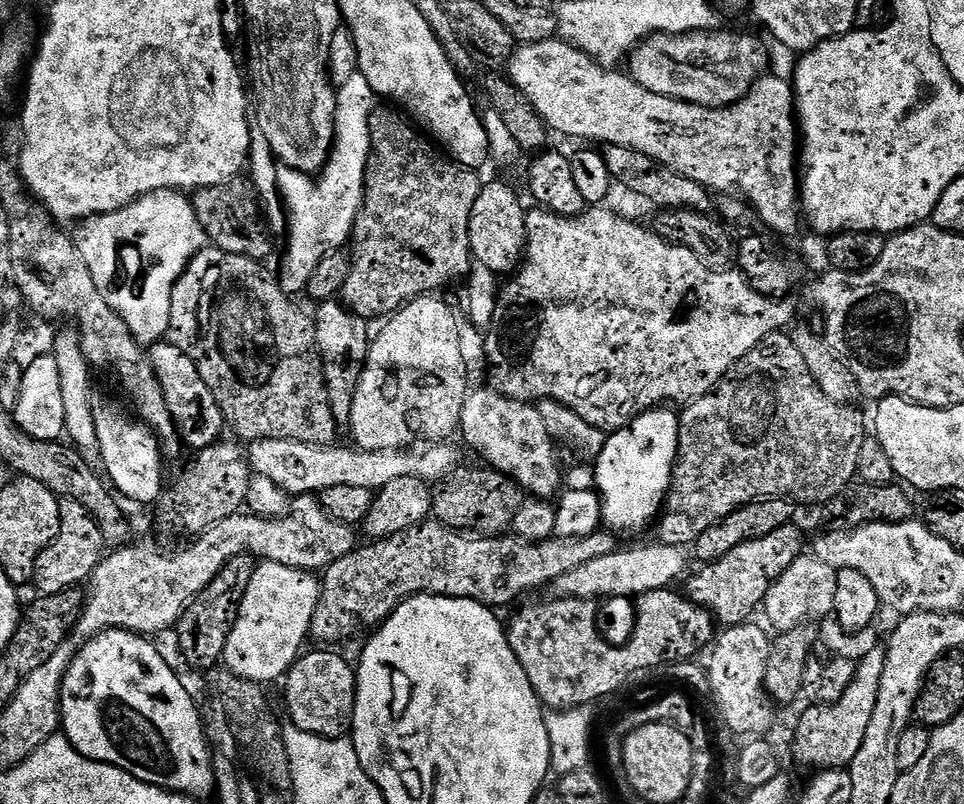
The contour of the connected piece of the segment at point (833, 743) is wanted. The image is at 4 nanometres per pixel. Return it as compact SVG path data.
M872 648L864 657L859 657L854 678L846 686L846 694L829 704L812 704L800 716L796 724L796 737L792 740L792 752L800 764L811 770L844 770L854 762L870 718L874 715L874 702L878 702L878 686L882 686L882 670L886 670L884 648Z

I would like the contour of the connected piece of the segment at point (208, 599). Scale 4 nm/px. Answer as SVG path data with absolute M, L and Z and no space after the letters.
M251 554L230 558L230 562L226 562L226 566L222 566L222 570L218 570L214 582L210 582L210 586L206 586L206 590L202 590L202 594L198 594L195 602L185 608L182 618L177 622L175 629L181 643L182 654L186 656L186 662L192 668L211 670L223 661L224 651L226 650L226 638L230 638L230 630L234 630L234 622L240 609L240 603L246 594L246 586L250 586L250 578L254 578L254 570L257 563L257 557Z

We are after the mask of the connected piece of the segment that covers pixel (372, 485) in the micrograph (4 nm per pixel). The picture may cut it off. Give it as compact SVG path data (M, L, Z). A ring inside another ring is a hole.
M289 438L251 441L247 445L246 455L255 475L270 478L270 482L278 482L278 486L282 486L289 494L318 494L330 486L362 486L375 493L398 478L418 478L429 482L445 480L462 464L459 450L450 445L448 442L432 442L419 450L395 448L366 452L355 446L340 448Z

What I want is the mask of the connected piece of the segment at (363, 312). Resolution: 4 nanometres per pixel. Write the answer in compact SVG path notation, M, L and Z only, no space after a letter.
M373 107L370 114L370 155L368 156L368 165L364 175L364 205L360 208L360 213L357 214L356 221L352 227L350 237L350 259L352 265L350 266L350 274L346 274L346 282L342 286L339 295L339 299L347 308L354 314L361 316L363 320L369 322L387 318L399 308L404 307L408 301L415 300L417 296L439 293L441 291L439 288L444 288L447 284L454 283L455 280L461 279L460 281L463 281L469 275L473 264L472 251L470 250L470 210L474 210L474 202L478 198L482 187L482 180L476 177L479 175L473 169L464 168L461 164L457 164L451 156L441 151L427 135L417 131L395 107L384 107L388 108Z

